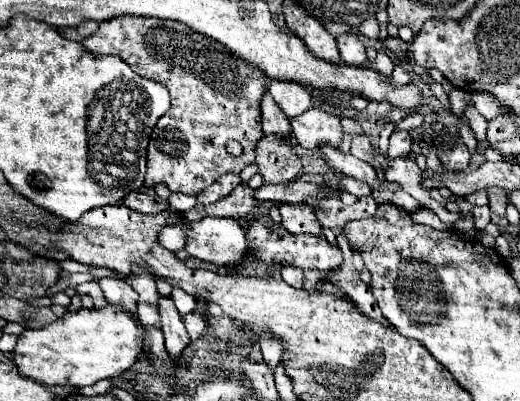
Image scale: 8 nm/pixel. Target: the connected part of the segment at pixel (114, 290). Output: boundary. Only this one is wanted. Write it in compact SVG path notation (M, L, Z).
M100 278L98 284L104 290L104 296L108 302L124 306L128 312L136 312L138 294L134 292L134 288L128 282L124 282L120 278Z

